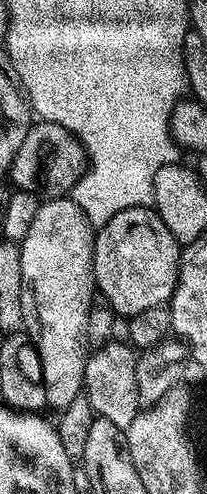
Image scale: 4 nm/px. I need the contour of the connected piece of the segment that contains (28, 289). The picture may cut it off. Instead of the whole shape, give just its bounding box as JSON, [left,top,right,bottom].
[19,197,96,411]

